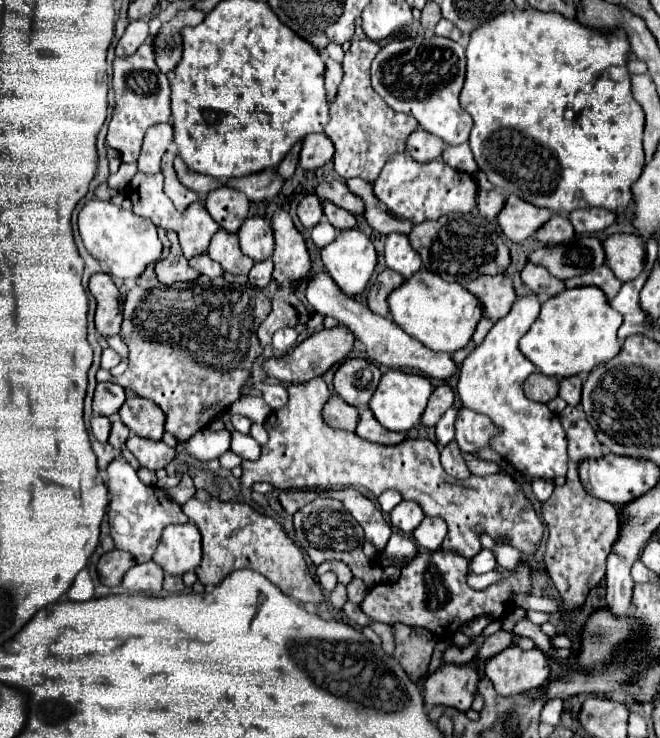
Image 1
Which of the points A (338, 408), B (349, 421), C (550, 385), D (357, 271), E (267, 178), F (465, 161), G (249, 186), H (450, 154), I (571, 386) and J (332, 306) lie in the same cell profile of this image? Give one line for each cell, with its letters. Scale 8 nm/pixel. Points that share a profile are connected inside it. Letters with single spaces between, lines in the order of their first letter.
A B
C
D
E G
F H
I
J

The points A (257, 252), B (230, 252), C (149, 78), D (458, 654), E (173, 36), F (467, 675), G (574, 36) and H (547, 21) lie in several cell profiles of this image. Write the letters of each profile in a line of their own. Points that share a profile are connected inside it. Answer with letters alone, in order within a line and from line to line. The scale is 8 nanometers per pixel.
A
B
C
D
E
F
G H

